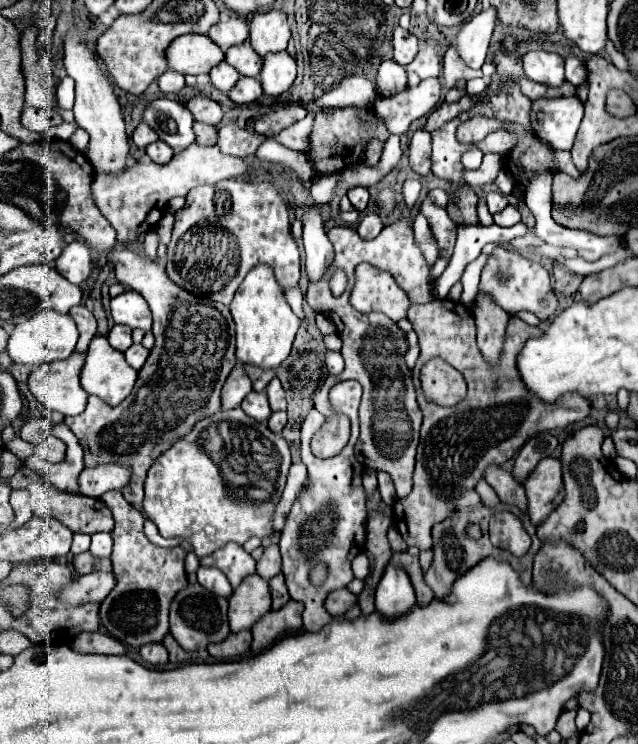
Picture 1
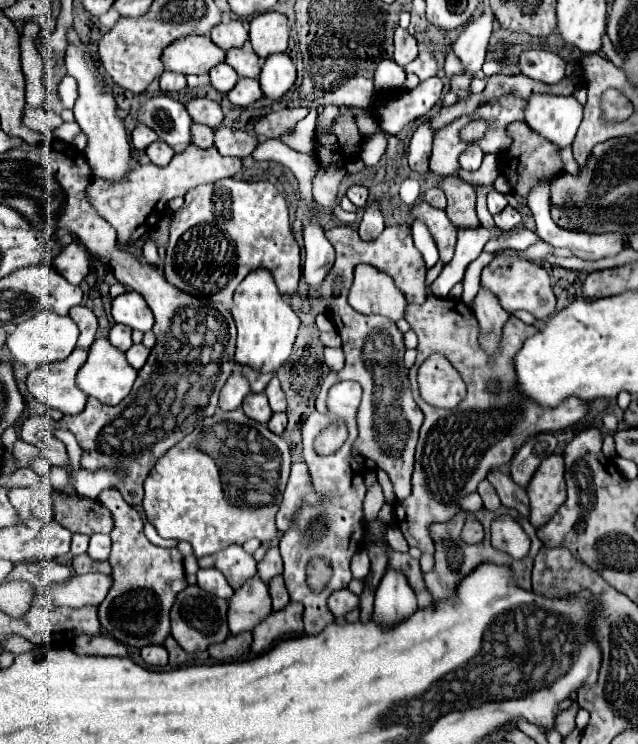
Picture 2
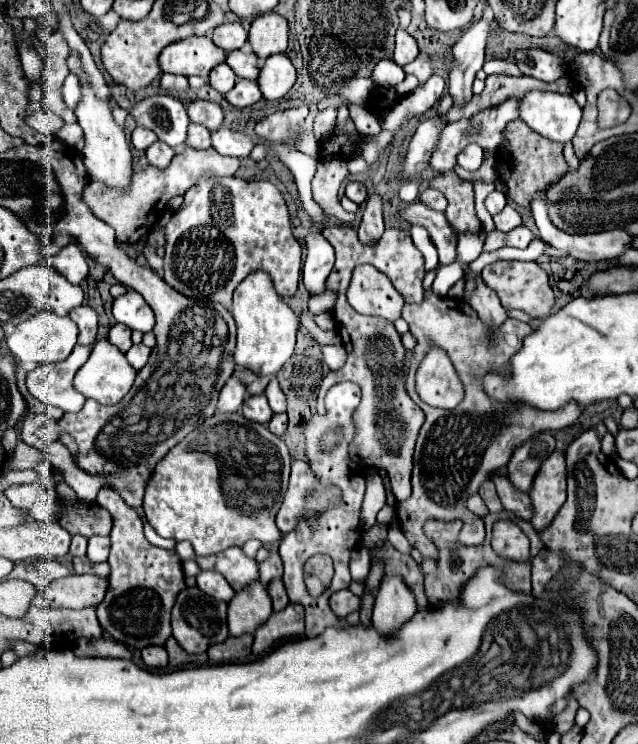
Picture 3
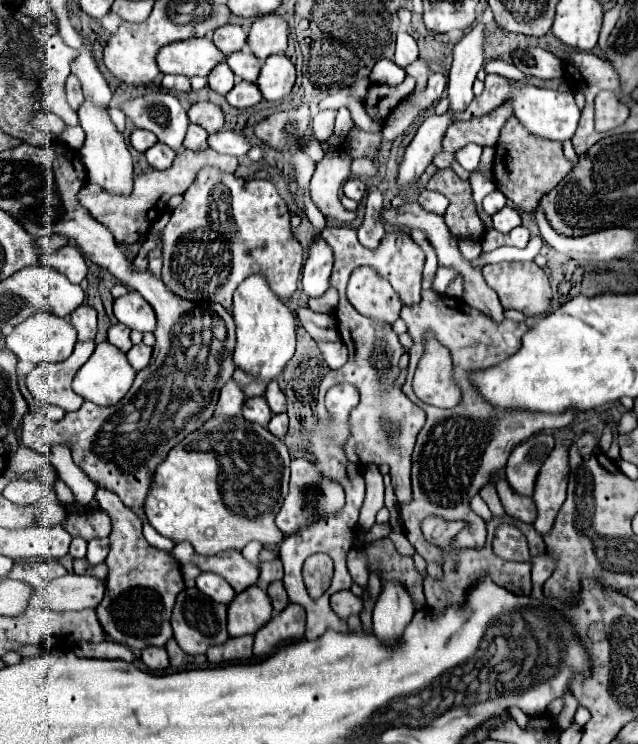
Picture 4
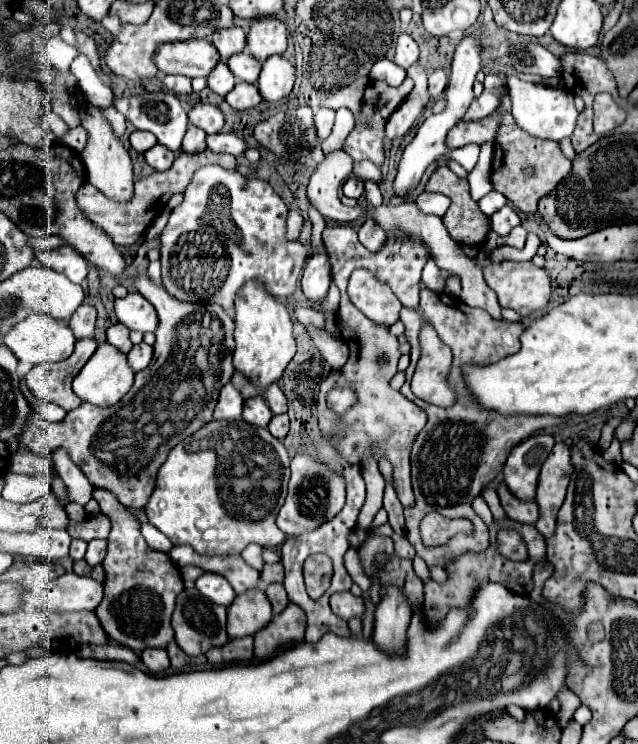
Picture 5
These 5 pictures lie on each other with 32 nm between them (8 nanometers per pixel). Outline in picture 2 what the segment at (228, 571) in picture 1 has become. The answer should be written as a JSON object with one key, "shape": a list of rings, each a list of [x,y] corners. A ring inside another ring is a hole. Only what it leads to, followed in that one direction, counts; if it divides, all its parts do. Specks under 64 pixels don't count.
{"shape":[[[230,544],[228,548],[224,548],[216,554],[204,556],[198,560],[198,564],[200,564],[200,568],[220,570],[234,590],[240,588],[240,584],[244,584],[244,580],[256,576],[256,560],[248,552],[244,552],[244,548],[238,544]]]}

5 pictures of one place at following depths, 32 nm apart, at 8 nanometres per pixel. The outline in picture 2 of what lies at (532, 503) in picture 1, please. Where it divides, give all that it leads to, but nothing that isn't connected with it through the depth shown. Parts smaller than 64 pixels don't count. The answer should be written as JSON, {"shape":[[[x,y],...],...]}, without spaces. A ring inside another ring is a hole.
{"shape":[[[554,456],[554,462],[546,458],[528,482],[526,492],[530,498],[530,522],[534,528],[540,528],[566,500],[562,456]]]}

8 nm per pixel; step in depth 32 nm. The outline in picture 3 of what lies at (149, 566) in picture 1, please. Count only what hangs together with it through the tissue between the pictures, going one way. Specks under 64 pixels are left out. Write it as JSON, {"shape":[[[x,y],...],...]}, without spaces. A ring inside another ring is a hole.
{"shape":[[[102,488],[96,498],[102,508],[112,514],[114,528],[110,532],[112,550],[110,550],[110,588],[106,598],[96,608],[100,626],[116,640],[126,644],[128,648],[146,648],[146,646],[162,646],[170,634],[170,610],[180,590],[186,588],[182,560],[176,550],[164,550],[148,544],[142,532],[142,520],[134,508],[120,500],[120,494],[114,488]]]}

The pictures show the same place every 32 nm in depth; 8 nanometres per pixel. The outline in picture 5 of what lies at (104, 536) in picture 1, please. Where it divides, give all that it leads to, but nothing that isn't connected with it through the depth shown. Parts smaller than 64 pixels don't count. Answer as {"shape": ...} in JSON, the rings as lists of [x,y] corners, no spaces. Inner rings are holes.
{"shape":[[[90,540],[90,542],[88,542],[88,552],[86,552],[84,560],[86,560],[90,566],[102,564],[102,560],[104,560],[104,556],[106,556],[106,546],[108,546],[106,540]]]}

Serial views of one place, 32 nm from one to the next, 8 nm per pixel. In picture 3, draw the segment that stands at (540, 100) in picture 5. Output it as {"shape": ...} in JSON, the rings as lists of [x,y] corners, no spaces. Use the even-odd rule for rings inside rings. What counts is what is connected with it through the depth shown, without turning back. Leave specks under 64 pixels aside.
{"shape":[[[532,90],[520,100],[520,118],[540,136],[566,144],[582,120],[582,108],[570,94]]]}

